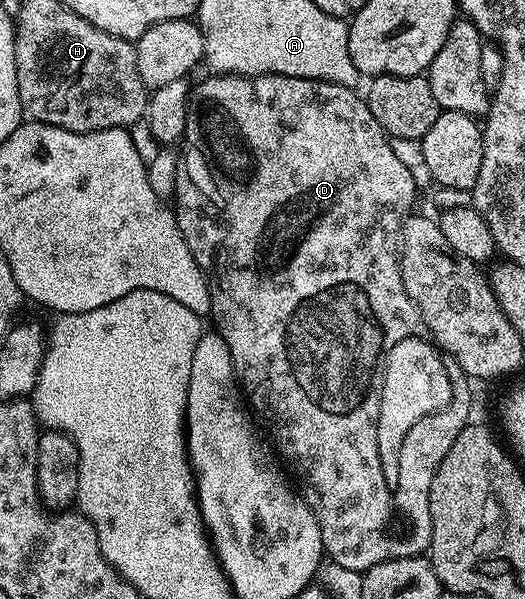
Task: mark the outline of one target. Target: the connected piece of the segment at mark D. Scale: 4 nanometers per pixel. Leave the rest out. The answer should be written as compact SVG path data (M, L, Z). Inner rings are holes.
M260 74L258 76L206 75L199 85L190 90L188 108L186 110L186 131L184 134L184 179L186 189L179 188L176 193L178 206L173 206L174 220L184 235L184 243L188 243L188 251L196 259L196 263L210 282L210 311L214 317L213 328L228 343L230 358L234 364L234 376L240 382L243 394L250 396L249 408L259 413L266 420L270 433L274 436L274 445L278 448L277 456L286 460L285 468L294 472L298 480L297 488L306 506L312 511L316 523L320 527L322 548L325 556L333 564L344 567L353 573L365 574L376 563L384 563L388 559L404 559L420 557L429 550L432 543L432 515L430 514L430 492L432 479L444 459L452 443L456 443L456 435L471 424L470 408L474 405L474 397L470 394L471 378L466 376L464 367L456 363L456 359L443 356L444 370L451 380L451 401L441 412L428 414L416 422L415 426L404 437L400 447L398 485L402 489L402 513L410 520L410 533L403 537L390 534L390 509L386 506L388 486L385 481L384 467L381 466L377 451L377 419L380 409L380 363L386 353L392 350L402 339L427 336L426 324L414 300L404 291L402 279L402 258L400 256L400 238L402 223L411 216L414 205L416 186L412 179L412 171L400 163L396 151L390 146L391 138L376 123L372 111L361 96L348 86L340 86L336 82L314 80L312 78L285 77L282 74Z

